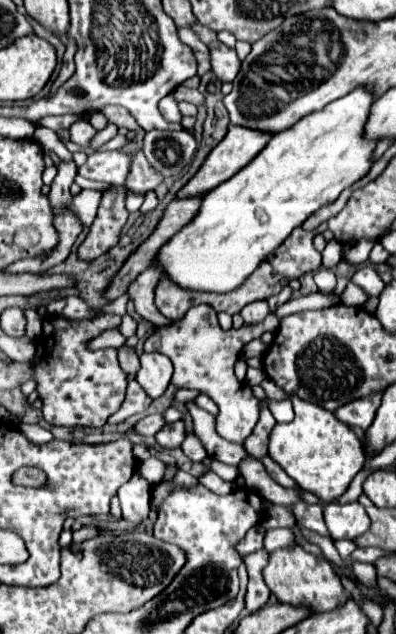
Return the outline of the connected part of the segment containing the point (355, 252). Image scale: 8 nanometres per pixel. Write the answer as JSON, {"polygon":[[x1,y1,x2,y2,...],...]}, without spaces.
{"polygon":[[360,240,358,244,354,244,352,248,348,248,348,250,344,252,344,260,350,262,350,264,364,264,364,262,368,260,368,254,370,254,372,246,374,246,374,244,368,242,368,240]]}

